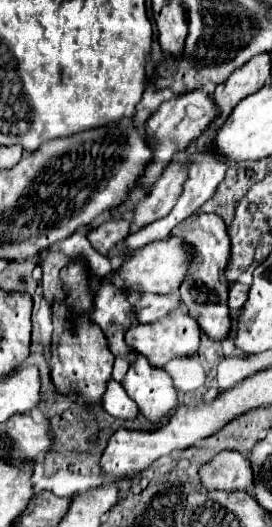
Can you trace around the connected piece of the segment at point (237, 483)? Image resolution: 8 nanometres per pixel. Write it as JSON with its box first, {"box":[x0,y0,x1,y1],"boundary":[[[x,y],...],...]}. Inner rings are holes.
{"box":[199,450,253,490],"boundary":[[[225,450],[217,454],[199,470],[199,476],[207,490],[253,490],[251,462],[237,450]]]}

